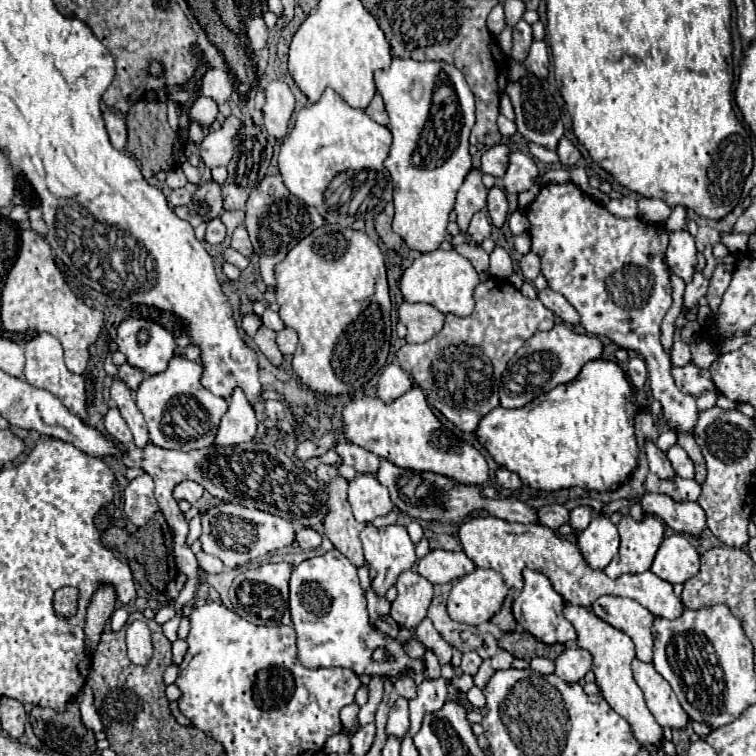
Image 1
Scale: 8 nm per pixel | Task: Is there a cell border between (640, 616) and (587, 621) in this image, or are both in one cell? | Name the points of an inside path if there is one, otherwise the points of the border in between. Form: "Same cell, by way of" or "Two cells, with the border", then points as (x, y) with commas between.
Two cells, with the border (591, 608), (600, 619), (609, 623), (612, 627), (624, 631), (632, 639), (635, 645), (636, 658)

